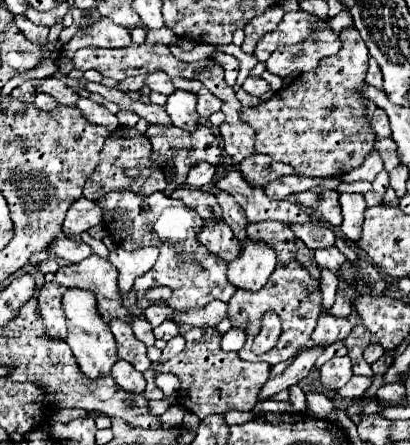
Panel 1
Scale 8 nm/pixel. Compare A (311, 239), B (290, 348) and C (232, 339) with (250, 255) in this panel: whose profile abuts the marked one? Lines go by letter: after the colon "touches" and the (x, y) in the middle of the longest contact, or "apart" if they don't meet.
A: apart
B: touches (262, 286)
C: apart

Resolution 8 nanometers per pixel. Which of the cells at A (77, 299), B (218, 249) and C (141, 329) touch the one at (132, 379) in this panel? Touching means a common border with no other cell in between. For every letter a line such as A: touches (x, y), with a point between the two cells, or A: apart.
A: touches (112, 366)
B: apart
C: apart

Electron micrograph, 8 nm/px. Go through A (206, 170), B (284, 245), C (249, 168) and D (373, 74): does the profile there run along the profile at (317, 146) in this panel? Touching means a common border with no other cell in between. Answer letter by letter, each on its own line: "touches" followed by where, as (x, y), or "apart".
A: apart
B: apart
C: touches (278, 161)
D: touches (366, 70)

